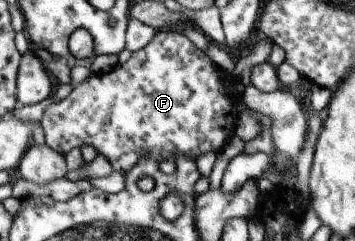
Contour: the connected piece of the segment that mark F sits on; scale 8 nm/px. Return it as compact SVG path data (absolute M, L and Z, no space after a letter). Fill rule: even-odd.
M166 29L157 30L157 35L153 37L153 41L147 45L144 49L140 51L133 52L132 56L122 65L118 65L114 70L105 74L93 74L90 79L87 79L84 83L76 85L75 89L67 99L59 101L59 103L53 103L47 111L45 111L45 116L41 122L42 128L44 129L44 137L46 140L46 145L51 147L54 151L61 153L63 156L67 156L73 149L77 147L83 147L83 145L90 145L93 147L98 154L103 155L112 165L114 171L119 171L123 173L129 173L137 163L143 157L129 157L130 149L134 151L144 150L149 151L154 156L151 159L157 161L160 158L162 161L167 163L168 160L174 161L177 151L181 155L187 155L191 159L197 160L197 157L205 155L205 153L219 152L225 145L229 142L229 139L236 134L240 117L241 117L241 105L245 103L242 100L243 93L238 93L236 90L237 82L240 80L239 72L233 73L233 75L227 75L221 70L221 65L217 65L217 61L213 61L213 57L209 57L209 53L205 53L203 49L196 46L189 37L183 35L179 29Z

